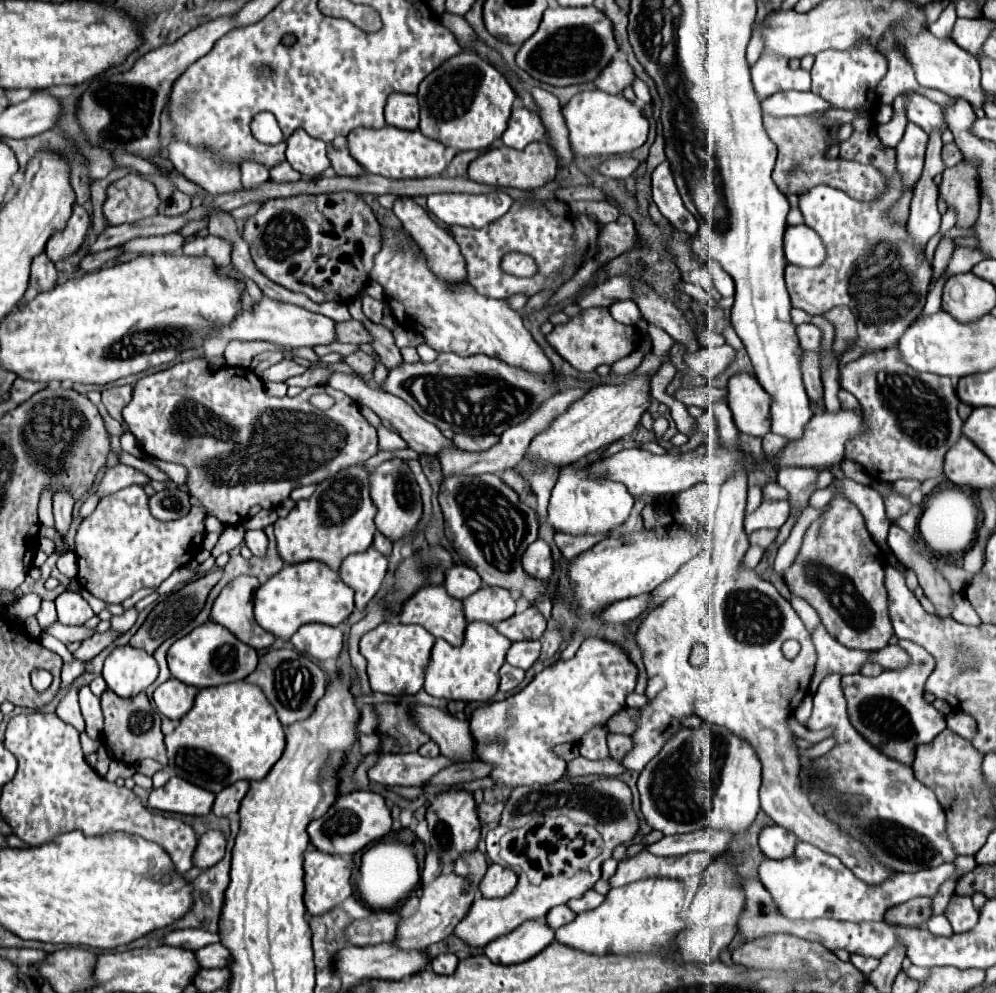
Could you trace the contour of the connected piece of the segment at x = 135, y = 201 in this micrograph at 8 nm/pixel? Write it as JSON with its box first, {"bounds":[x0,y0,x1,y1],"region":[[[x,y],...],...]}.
{"bounds":[104,174,162,226],"region":[[[128,174],[108,188],[104,214],[108,224],[118,226],[124,222],[138,222],[142,218],[154,216],[160,212],[160,206],[162,202],[154,184],[136,174]]]}

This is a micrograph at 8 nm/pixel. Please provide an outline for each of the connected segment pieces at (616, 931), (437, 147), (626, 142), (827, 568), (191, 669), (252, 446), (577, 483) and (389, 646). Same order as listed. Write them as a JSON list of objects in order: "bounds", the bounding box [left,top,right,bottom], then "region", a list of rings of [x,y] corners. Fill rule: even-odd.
[{"bounds":[556,878,684,954],"region":[[[642,878],[640,882],[612,888],[598,908],[582,912],[570,924],[560,926],[556,940],[588,954],[656,952],[684,928],[684,920],[680,918],[684,894],[684,882],[672,878]]]},{"bounds":[348,126,446,178],"region":[[[384,126],[380,130],[370,128],[356,128],[348,136],[348,150],[350,156],[364,166],[366,172],[378,174],[384,178],[428,178],[438,176],[446,168],[444,150],[446,146],[438,140],[426,138],[420,130],[400,130],[394,126]]]},{"bounds":[562,90,650,158],"region":[[[602,90],[578,92],[566,106],[562,106],[562,116],[570,130],[570,150],[578,158],[626,156],[646,142],[650,128],[634,102],[628,102],[624,96],[604,94]]]},{"bounds":[784,492,894,652],"region":[[[842,492],[832,496],[826,512],[806,530],[794,564],[784,570],[784,582],[794,596],[804,598],[818,612],[830,636],[846,648],[874,652],[890,642],[894,630],[886,612],[884,556],[868,534],[858,506]]]},{"bounds":[168,620,258,688],"region":[[[210,620],[198,628],[194,628],[184,638],[176,640],[168,650],[168,668],[176,680],[196,686],[196,688],[210,688],[228,682],[244,680],[252,670],[256,670],[258,654],[252,646],[240,642],[234,634],[224,630],[220,624],[212,624]]]},{"bounds":[122,358,378,526],"region":[[[194,358],[194,360],[186,360],[186,362],[178,362],[178,364],[176,364],[176,366],[172,366],[172,368],[168,368],[168,370],[160,370],[160,372],[154,372],[154,374],[148,374],[148,376],[144,376],[144,378],[140,378],[140,380],[138,380],[138,382],[136,382],[136,384],[134,384],[134,390],[132,390],[132,400],[130,400],[130,404],[128,404],[128,406],[126,406],[126,408],[124,408],[124,410],[122,410],[122,416],[124,416],[124,420],[126,420],[126,424],[128,424],[128,428],[130,428],[130,432],[132,432],[132,434],[134,434],[134,436],[136,436],[136,438],[138,438],[138,440],[140,440],[140,442],[142,442],[142,448],[144,448],[144,452],[146,452],[146,454],[148,454],[148,456],[152,456],[152,458],[158,458],[158,460],[166,460],[166,462],[178,462],[178,464],[184,464],[184,466],[186,466],[186,468],[188,468],[188,482],[186,482],[186,486],[188,486],[188,490],[190,490],[190,494],[192,494],[192,496],[196,496],[196,498],[198,498],[198,500],[200,500],[200,502],[202,502],[202,504],[204,504],[204,506],[206,506],[206,508],[208,508],[208,510],[210,510],[210,512],[212,512],[212,514],[214,514],[214,516],[216,516],[216,518],[218,518],[218,520],[220,520],[220,522],[222,522],[222,524],[226,524],[226,526],[232,526],[232,524],[238,524],[238,522],[242,522],[242,520],[244,520],[244,518],[246,518],[246,516],[248,516],[248,508],[252,508],[252,506],[254,506],[254,504],[260,504],[260,506],[262,506],[262,508],[276,508],[276,506],[278,506],[278,504],[280,504],[280,502],[282,502],[282,500],[286,500],[286,498],[288,498],[288,496],[290,496],[290,492],[292,492],[292,490],[294,490],[294,488],[298,488],[298,486],[306,486],[306,484],[318,484],[318,482],[322,482],[322,480],[326,480],[326,478],[330,478],[330,476],[334,476],[334,474],[336,474],[336,472],[338,472],[338,470],[344,470],[344,468],[348,468],[348,466],[354,466],[354,464],[360,464],[360,462],[366,462],[366,460],[368,460],[368,458],[370,458],[370,456],[374,456],[374,454],[376,454],[376,452],[378,452],[378,436],[376,436],[376,428],[374,428],[374,426],[372,426],[372,424],[368,424],[368,420],[366,420],[366,418],[364,418],[364,416],[362,416],[362,414],[360,414],[360,408],[358,408],[358,404],[356,404],[356,402],[354,402],[354,400],[352,400],[352,398],[348,398],[348,394],[344,394],[344,392],[340,392],[340,390],[334,390],[334,388],[332,388],[332,386],[314,386],[314,388],[306,388],[306,390],[302,390],[302,394],[300,394],[300,396],[296,396],[296,398],[290,398],[290,396],[284,396],[284,398],[274,398],[274,396],[268,396],[268,394],[266,394],[266,390],[264,390],[264,382],[262,382],[262,380],[260,380],[260,378],[258,378],[258,376],[256,376],[256,374],[254,374],[254,372],[252,372],[252,370],[250,370],[250,368],[234,368],[234,366],[224,366],[224,368],[218,368],[218,370],[208,370],[208,366],[206,366],[206,360],[202,360],[202,358]],[[320,392],[326,392],[326,394],[330,394],[330,396],[332,396],[332,398],[334,398],[334,400],[336,400],[336,404],[334,404],[334,406],[332,406],[332,408],[330,408],[330,410],[324,410],[324,412],[322,412],[322,410],[318,410],[318,408],[314,408],[314,406],[310,406],[310,404],[308,404],[308,398],[310,398],[310,396],[312,396],[312,394],[320,394]],[[212,418],[214,418],[214,420],[216,420],[216,422],[224,422],[224,426],[228,426],[228,430],[230,430],[230,434],[228,434],[228,438],[216,438],[216,432],[214,432],[214,428],[212,428],[212,426],[210,426],[210,424],[208,424],[208,422],[212,422]]]},{"bounds":[548,464,634,536],"region":[[[588,464],[560,466],[560,476],[552,488],[552,498],[548,504],[548,522],[556,532],[566,532],[572,536],[582,534],[610,534],[614,528],[620,528],[630,516],[634,500],[628,494],[626,486],[620,482],[604,480],[602,476],[592,478]]]},{"bounds":[360,622,436,694],"region":[[[382,622],[374,630],[366,632],[360,640],[360,654],[368,660],[368,678],[372,692],[382,694],[416,694],[424,684],[424,670],[430,662],[430,652],[436,638],[416,626],[400,622]]]}]

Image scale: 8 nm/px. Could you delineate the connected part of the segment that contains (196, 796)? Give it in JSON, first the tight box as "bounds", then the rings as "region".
{"bounds":[146,778,214,816],"region":[[[170,778],[162,788],[152,788],[146,806],[154,810],[174,812],[174,814],[190,814],[190,816],[206,816],[212,810],[214,794],[208,790],[200,790],[182,778]]]}

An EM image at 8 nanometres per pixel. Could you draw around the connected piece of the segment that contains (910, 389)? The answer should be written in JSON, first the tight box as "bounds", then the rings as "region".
{"bounds":[842,348,962,482],"region":[[[888,348],[872,354],[864,354],[862,358],[850,362],[842,370],[842,388],[854,394],[864,412],[864,432],[850,438],[846,444],[844,458],[858,462],[864,472],[872,480],[896,482],[900,478],[910,478],[924,482],[934,476],[942,476],[944,456],[946,452],[960,440],[962,436],[962,418],[958,416],[958,396],[950,378],[940,378],[936,374],[926,374],[910,368],[902,358],[898,348]]]}

